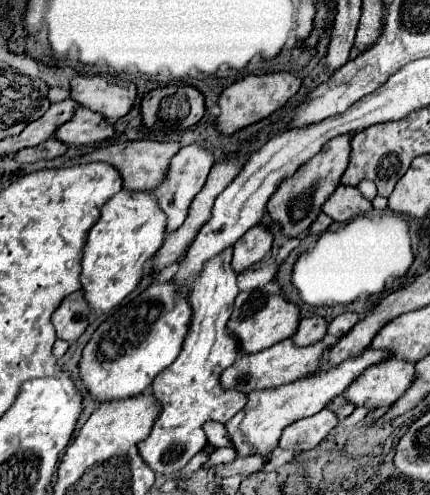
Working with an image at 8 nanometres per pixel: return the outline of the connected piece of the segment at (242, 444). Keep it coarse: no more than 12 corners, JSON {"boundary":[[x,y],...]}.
{"boundary":[[362,355],[248,395],[226,425],[240,457],[268,455],[284,427],[316,415],[364,369]]}

